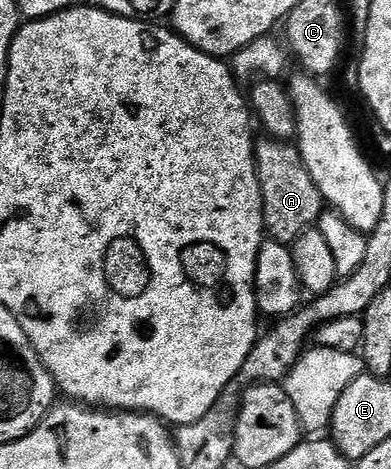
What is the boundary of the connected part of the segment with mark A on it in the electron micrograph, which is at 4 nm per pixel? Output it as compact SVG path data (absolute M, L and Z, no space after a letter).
M265 136L254 145L253 159L257 162L257 179L261 189L261 199L265 209L265 233L272 241L292 244L304 230L316 227L317 218L323 209L323 199L315 180L311 180L311 172L307 172L307 164L303 164L301 151L292 141Z

